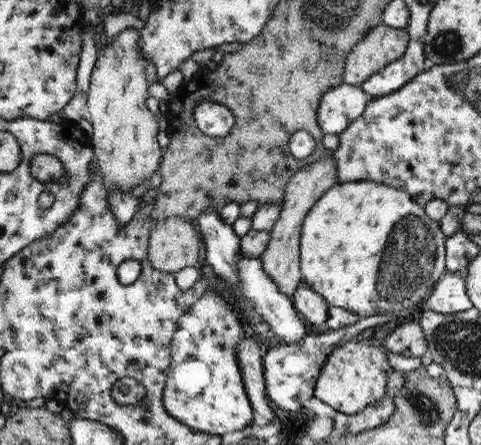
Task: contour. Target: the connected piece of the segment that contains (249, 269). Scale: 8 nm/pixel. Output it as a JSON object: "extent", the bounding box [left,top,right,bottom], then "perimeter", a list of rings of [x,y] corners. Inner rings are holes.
{"extent":[238,252,306,344],"perimeter":[[[242,252],[238,253],[238,276],[241,293],[250,301],[256,314],[262,316],[262,320],[270,326],[280,342],[294,344],[306,336],[306,324],[298,318],[296,310],[292,308],[292,302],[288,295],[280,291],[280,288],[267,275],[266,269],[263,268],[263,261],[259,258],[244,257]]]}

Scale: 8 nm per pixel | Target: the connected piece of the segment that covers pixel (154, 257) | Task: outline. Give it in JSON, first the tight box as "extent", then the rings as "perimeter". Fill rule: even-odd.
{"extent":[148,216,200,274],"perimeter":[[[174,216],[152,223],[148,256],[156,271],[175,274],[183,268],[196,265],[200,238],[190,222]]]}

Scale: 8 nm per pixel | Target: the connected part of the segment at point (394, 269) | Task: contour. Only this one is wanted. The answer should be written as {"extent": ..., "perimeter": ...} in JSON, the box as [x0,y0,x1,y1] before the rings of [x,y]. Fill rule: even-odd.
{"extent":[302,181,448,318],"perimeter":[[[371,181],[338,183],[322,196],[310,214],[302,228],[303,281],[324,297],[328,307],[347,309],[359,318],[384,315],[384,312],[408,314],[404,300],[408,298],[416,304],[422,296],[426,298],[428,288],[448,272],[445,268],[447,237],[440,230],[439,222],[428,217],[424,206],[403,189]]]}

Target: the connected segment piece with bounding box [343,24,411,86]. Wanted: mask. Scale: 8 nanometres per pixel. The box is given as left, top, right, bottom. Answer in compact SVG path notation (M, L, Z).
M384 24L376 26L347 56L343 82L351 85L363 84L375 72L406 54L409 33L403 29Z

